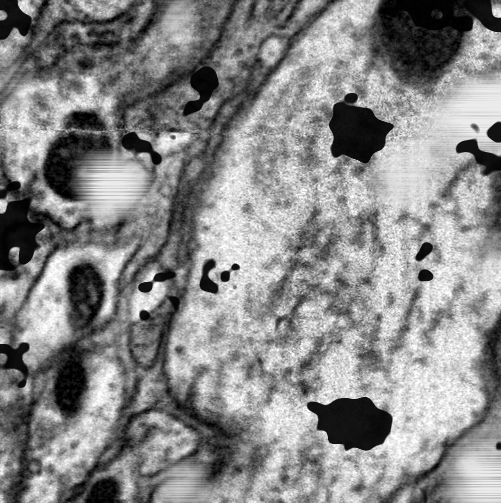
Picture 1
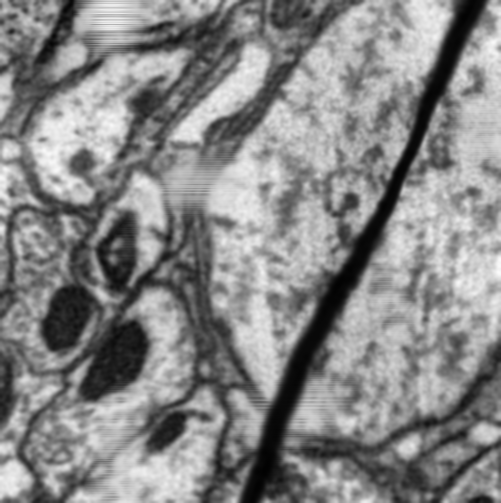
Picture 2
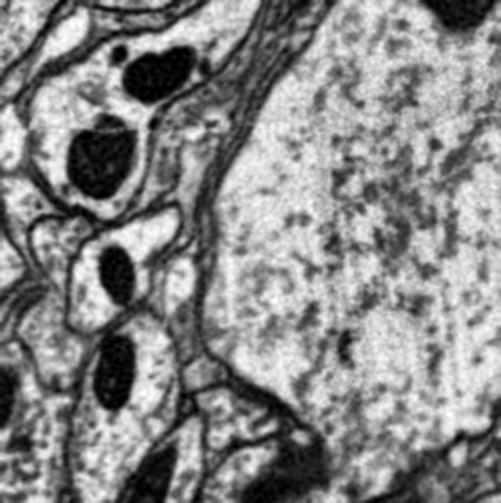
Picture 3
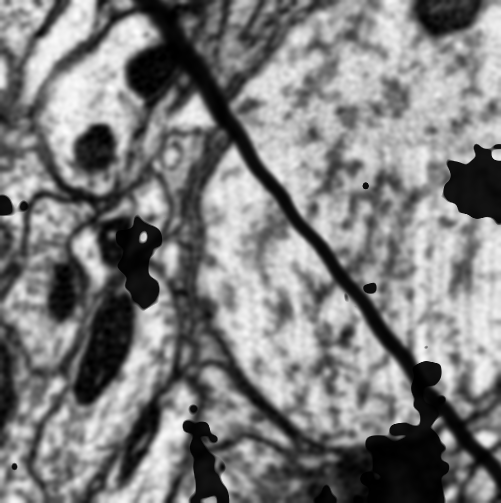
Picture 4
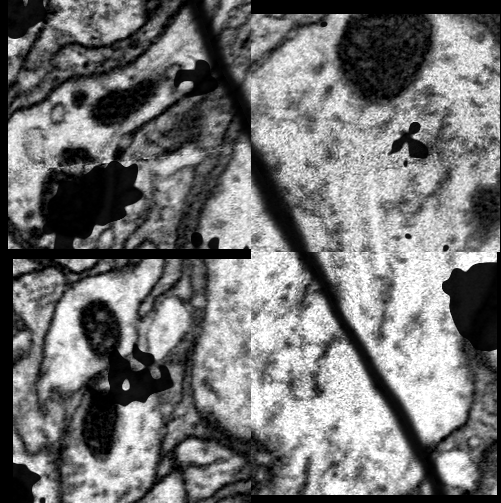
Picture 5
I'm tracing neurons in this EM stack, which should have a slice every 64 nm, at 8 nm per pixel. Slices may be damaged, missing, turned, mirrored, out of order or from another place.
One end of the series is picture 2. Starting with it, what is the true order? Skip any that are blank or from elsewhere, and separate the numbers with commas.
2, 4, 3, 5, 1

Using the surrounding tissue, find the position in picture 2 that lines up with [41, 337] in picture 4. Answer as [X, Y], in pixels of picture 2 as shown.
[38, 357]

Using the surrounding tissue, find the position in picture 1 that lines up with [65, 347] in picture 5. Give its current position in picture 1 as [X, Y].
[50, 300]

